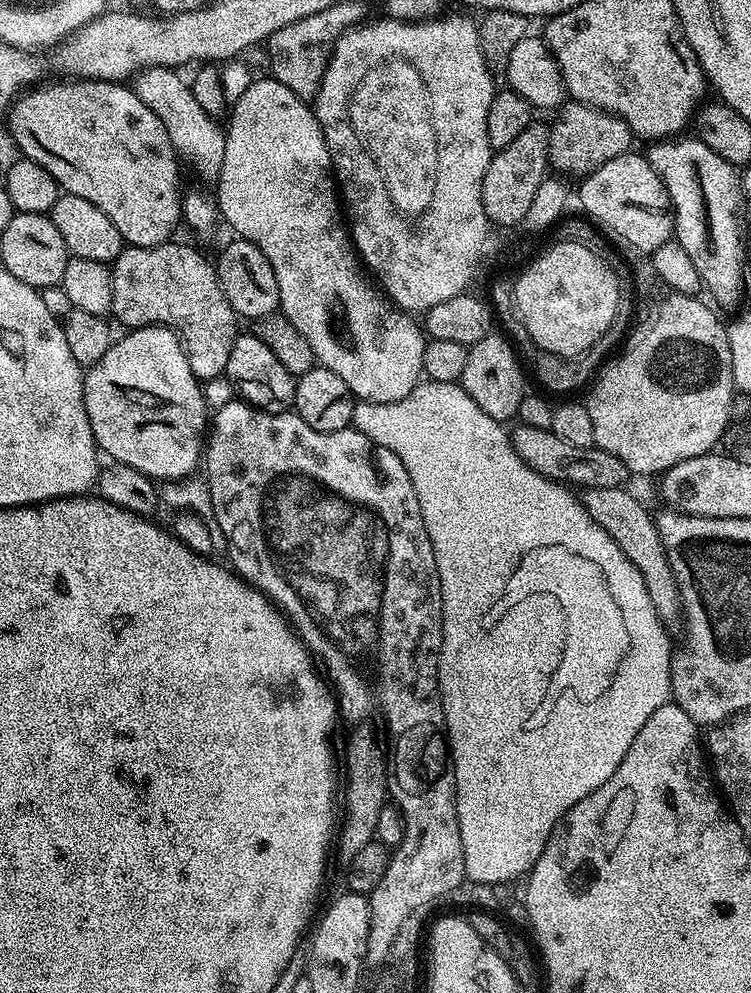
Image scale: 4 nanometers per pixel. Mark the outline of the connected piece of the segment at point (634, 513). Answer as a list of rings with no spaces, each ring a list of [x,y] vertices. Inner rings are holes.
[[[627,487],[623,488],[586,488],[579,493],[578,499],[584,505],[584,509],[618,542],[618,550],[626,554],[630,562],[642,574],[646,594],[650,594],[650,602],[658,614],[658,618],[664,627],[669,630],[675,630],[681,627],[684,602],[680,597],[678,582],[674,578],[674,570],[670,566],[670,558],[662,546],[660,531],[656,528],[656,522],[653,513],[648,513],[644,509],[644,504],[636,496],[628,493]]]

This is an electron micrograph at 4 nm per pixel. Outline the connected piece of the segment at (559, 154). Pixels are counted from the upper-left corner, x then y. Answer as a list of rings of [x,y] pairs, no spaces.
[[[568,102],[559,109],[556,121],[551,121],[548,133],[550,146],[548,158],[553,165],[569,168],[572,172],[587,174],[598,166],[610,162],[610,158],[618,158],[633,147],[634,133],[620,116],[613,112],[604,112],[601,108],[591,108],[588,104]]]

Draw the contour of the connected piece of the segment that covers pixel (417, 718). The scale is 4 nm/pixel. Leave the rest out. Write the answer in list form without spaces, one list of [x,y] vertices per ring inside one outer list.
[[[239,398],[221,403],[215,409],[210,420],[210,435],[206,440],[206,451],[202,456],[202,468],[208,471],[206,483],[210,490],[210,502],[214,502],[214,518],[218,518],[218,526],[222,526],[222,534],[226,534],[228,551],[227,563],[231,565],[237,576],[245,584],[251,586],[267,597],[273,605],[286,617],[304,648],[315,659],[320,659],[324,667],[323,675],[334,690],[338,701],[339,715],[346,719],[360,722],[372,718],[375,712],[384,715],[386,733],[386,755],[388,757],[388,795],[391,803],[400,812],[404,820],[404,837],[400,845],[389,855],[388,865],[382,874],[382,882],[374,886],[368,896],[370,906],[370,938],[372,959],[379,961],[385,949],[392,942],[396,929],[404,916],[425,900],[436,896],[436,893],[447,894],[448,888],[464,879],[464,855],[462,854],[462,834],[458,830],[458,810],[456,809],[456,783],[452,773],[452,761],[448,751],[448,737],[444,730],[444,711],[440,697],[440,651],[442,650],[442,634],[444,633],[444,615],[442,614],[442,590],[438,578],[438,566],[434,562],[434,546],[430,542],[430,534],[426,530],[426,522],[422,518],[422,510],[418,506],[418,494],[414,494],[414,482],[410,482],[410,474],[406,474],[406,466],[386,446],[378,446],[366,434],[351,426],[333,432],[319,432],[314,426],[306,426],[295,411],[262,412]]]

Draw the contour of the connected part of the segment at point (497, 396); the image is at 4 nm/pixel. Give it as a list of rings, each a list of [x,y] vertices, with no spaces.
[[[489,334],[469,347],[466,370],[462,370],[459,383],[466,390],[466,394],[470,394],[470,398],[474,398],[474,402],[478,402],[478,406],[482,406],[486,414],[490,414],[490,418],[508,422],[508,419],[516,416],[518,406],[526,394],[524,372],[520,369],[520,360],[516,357],[517,349],[513,341],[507,335],[496,335]]]

